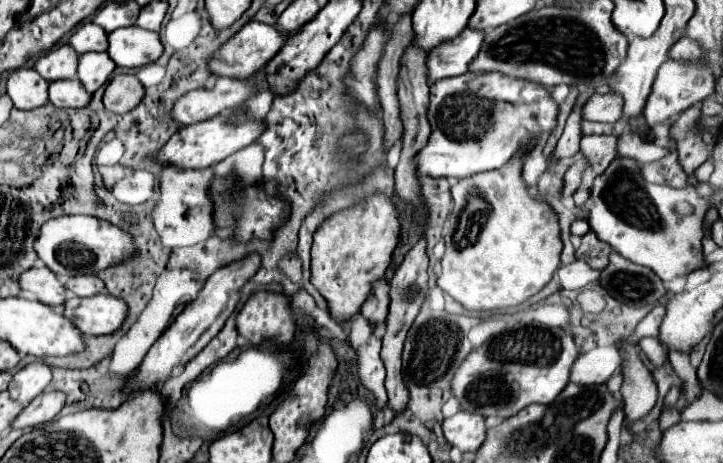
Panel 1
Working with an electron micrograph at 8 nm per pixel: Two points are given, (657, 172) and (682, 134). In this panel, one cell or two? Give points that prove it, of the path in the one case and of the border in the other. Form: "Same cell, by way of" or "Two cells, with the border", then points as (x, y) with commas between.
Two cells, with the border (669, 140), (676, 143), (676, 151), (678, 154), (679, 164), (681, 164), (683, 170), (685, 170), (686, 172), (686, 175), (688, 175), (688, 185)

